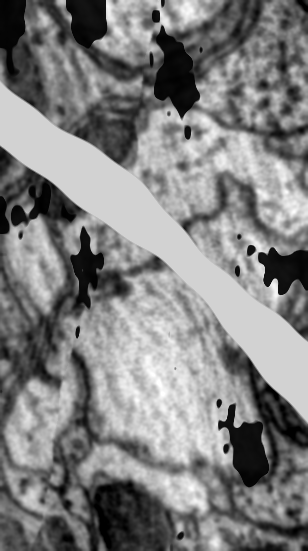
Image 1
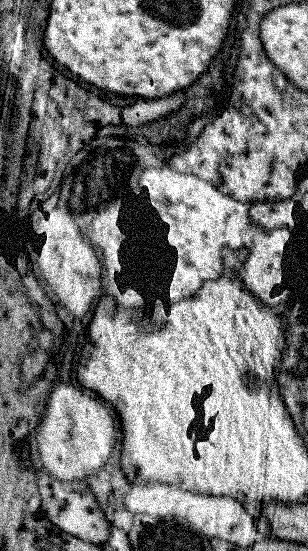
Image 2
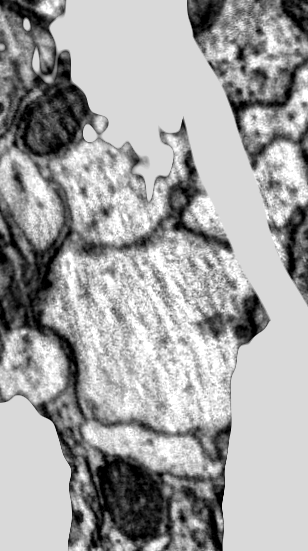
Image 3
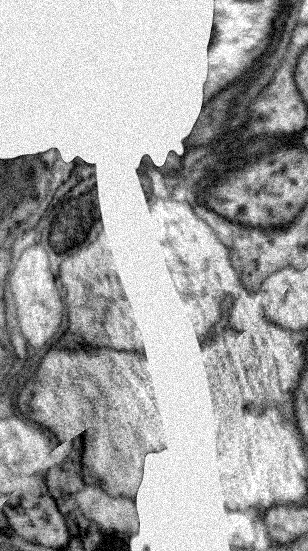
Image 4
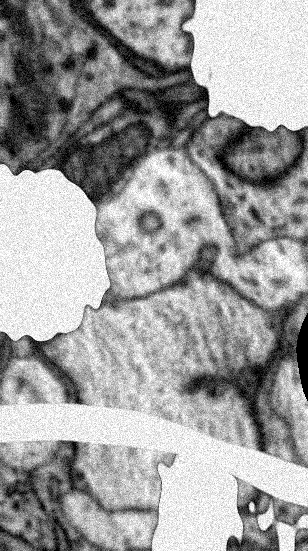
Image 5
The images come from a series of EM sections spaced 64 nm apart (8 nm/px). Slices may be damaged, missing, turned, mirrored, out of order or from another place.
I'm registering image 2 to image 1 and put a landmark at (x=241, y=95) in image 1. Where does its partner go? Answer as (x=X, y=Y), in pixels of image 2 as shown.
(x=231, y=166)

